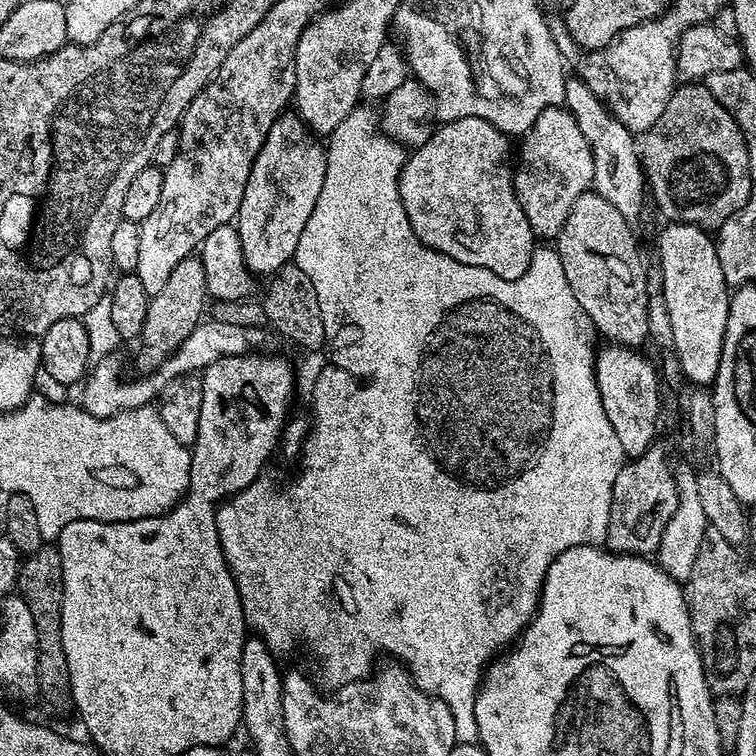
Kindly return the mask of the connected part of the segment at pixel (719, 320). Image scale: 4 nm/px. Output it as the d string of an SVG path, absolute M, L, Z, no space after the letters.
M671 222L663 226L658 267L674 336L671 351L685 381L688 379L692 386L711 386L716 381L718 362L722 360L730 285L722 274L722 262L718 262L715 239L705 229Z

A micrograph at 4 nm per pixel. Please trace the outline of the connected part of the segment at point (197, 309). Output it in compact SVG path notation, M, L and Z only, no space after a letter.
M199 255L182 258L182 262L174 266L166 286L162 286L162 290L158 290L158 294L151 296L148 301L146 322L138 337L139 343L142 342L144 345L136 356L136 364L141 368L141 373L147 374L162 366L164 360L178 350L178 346L189 337L190 332L205 319L209 300L206 270L202 270Z

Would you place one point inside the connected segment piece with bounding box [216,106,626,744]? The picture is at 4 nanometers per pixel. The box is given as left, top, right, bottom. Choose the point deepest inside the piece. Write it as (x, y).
(429, 540)

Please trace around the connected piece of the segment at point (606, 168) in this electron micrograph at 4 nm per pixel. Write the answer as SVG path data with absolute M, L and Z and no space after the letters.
M571 77L565 81L564 106L571 112L581 127L582 134L590 142L594 158L593 191L614 205L629 223L635 223L644 210L644 198L646 200L648 196L635 135L614 119L611 112L579 77Z

